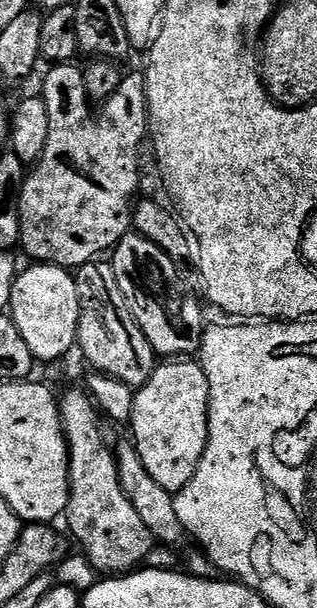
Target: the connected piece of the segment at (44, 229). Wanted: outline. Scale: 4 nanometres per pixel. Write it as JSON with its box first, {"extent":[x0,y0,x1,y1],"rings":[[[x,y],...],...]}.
{"extent":[19,64,147,268],"rings":[[[57,64],[52,67],[53,70],[45,78],[45,91],[43,97],[47,104],[47,113],[51,119],[51,128],[47,135],[47,148],[43,148],[43,156],[28,171],[25,183],[21,189],[21,199],[19,200],[19,220],[21,221],[21,241],[20,249],[25,249],[25,254],[37,264],[48,264],[51,266],[63,266],[66,268],[76,268],[87,264],[88,262],[100,259],[108,255],[114,246],[123,240],[123,236],[130,233],[133,225],[133,212],[135,209],[135,199],[137,194],[137,162],[133,158],[125,158],[125,145],[128,144],[131,149],[137,150],[141,146],[141,141],[147,138],[147,107],[145,104],[145,76],[144,73],[137,74],[126,73],[121,79],[121,87],[117,89],[116,97],[129,98],[129,118],[125,115],[123,109],[114,110],[111,104],[105,104],[100,107],[101,114],[93,114],[94,107],[91,105],[91,99],[87,88],[83,84],[83,70],[77,64]]]}

